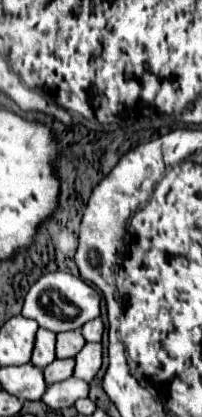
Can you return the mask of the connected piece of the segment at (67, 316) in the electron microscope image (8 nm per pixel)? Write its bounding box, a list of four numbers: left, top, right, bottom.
[22,272,102,334]

